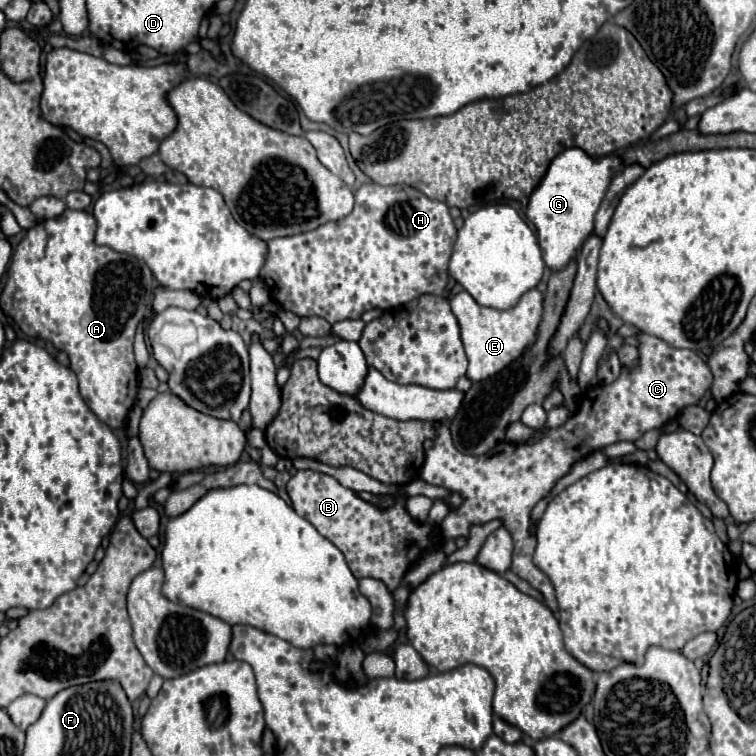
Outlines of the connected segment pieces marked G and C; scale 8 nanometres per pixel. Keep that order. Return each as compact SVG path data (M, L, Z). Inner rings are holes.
M580 148L564 150L552 160L548 174L542 178L540 186L532 192L526 218L534 224L538 242L544 254L544 262L550 270L562 270L570 258L576 256L578 248L592 234L594 214L612 182L612 178L624 168L616 154L594 160L588 158Z
M640 332L638 354L638 362L634 366L622 366L620 376L612 384L598 384L592 390L586 390L576 414L572 414L568 422L558 426L556 430L546 428L542 432L542 438L532 446L526 442L500 442L484 456L468 456L454 448L448 426L436 422L438 436L434 440L434 446L426 450L426 460L420 472L422 480L434 486L442 486L450 492L458 492L464 500L460 508L450 510L444 518L442 536L468 538L470 526L500 520L514 540L510 570L530 586L540 590L544 594L546 606L554 614L558 612L558 606L552 582L532 562L532 554L536 548L536 536L532 532L536 524L530 518L532 508L552 492L556 482L566 476L578 460L622 440L634 442L644 432L664 426L686 406L698 404L712 384L712 372L708 370L706 362L692 350L672 348L660 338Z

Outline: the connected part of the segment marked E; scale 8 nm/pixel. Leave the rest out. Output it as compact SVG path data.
M532 288L520 298L520 302L514 308L494 310L480 306L466 290L462 290L450 300L450 306L454 316L458 318L462 330L462 342L470 362L466 376L472 382L480 382L510 366L516 358L520 358L528 350L528 346L532 346L532 342L536 342L536 330L540 326L544 310L544 294L538 288Z

